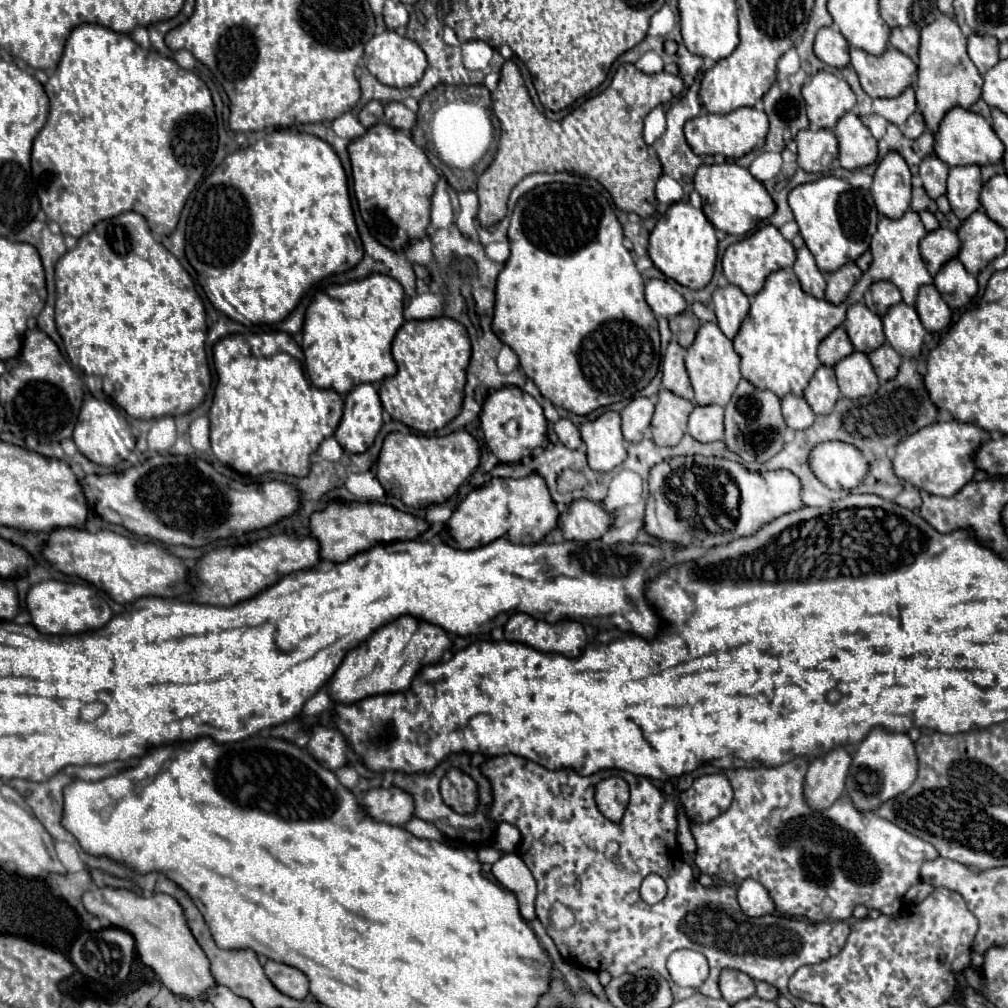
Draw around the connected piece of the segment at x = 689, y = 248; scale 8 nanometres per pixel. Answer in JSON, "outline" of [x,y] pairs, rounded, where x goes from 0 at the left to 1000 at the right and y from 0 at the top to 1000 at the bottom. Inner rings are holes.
{"outline":[[[679,199],[665,203],[659,215],[651,221],[649,229],[645,231],[643,253],[649,259],[649,263],[663,277],[669,277],[685,287],[698,287],[704,281],[710,265],[710,249],[712,249],[710,227],[700,217],[696,207],[690,207],[688,203]]]}

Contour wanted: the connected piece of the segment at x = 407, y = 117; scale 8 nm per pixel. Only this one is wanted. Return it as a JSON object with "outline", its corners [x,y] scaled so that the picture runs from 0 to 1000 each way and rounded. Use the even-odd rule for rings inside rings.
{"outline":[[[385,102],[381,108],[381,114],[379,114],[379,122],[387,124],[391,128],[407,130],[413,122],[413,112],[403,108],[399,102]]]}

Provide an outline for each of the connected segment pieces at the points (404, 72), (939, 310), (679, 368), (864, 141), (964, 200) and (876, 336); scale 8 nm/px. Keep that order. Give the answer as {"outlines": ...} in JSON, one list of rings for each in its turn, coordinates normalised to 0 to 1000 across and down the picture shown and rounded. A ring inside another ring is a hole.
{"outlines":[[[[381,31],[379,35],[369,37],[363,43],[363,61],[365,61],[365,70],[381,84],[385,86],[409,86],[413,84],[413,80],[417,80],[417,76],[421,74],[425,63],[423,63],[423,55],[421,51],[415,47],[415,43],[397,37],[393,31]]],[[[917,283],[913,285],[913,291],[911,291],[911,299],[909,299],[909,309],[913,313],[913,318],[915,322],[929,330],[929,328],[935,328],[937,324],[940,324],[942,320],[942,314],[944,314],[944,309],[942,305],[938,303],[938,299],[933,295],[931,287],[927,283]]],[[[671,336],[665,338],[663,346],[661,346],[661,352],[659,352],[659,374],[657,374],[657,382],[667,388],[669,392],[673,394],[679,394],[679,396],[688,396],[688,388],[687,388],[687,382],[685,382],[685,376],[683,376],[683,370],[679,366],[679,346],[673,342]]],[[[845,110],[839,112],[827,126],[833,144],[833,164],[837,168],[861,166],[871,158],[871,140],[861,132],[861,126]]],[[[970,164],[942,168],[938,195],[942,199],[946,213],[952,219],[956,219],[956,215],[962,215],[968,207],[972,207],[972,188],[974,176]]],[[[847,301],[841,305],[839,328],[847,346],[857,352],[863,352],[879,338],[873,314],[865,311],[857,301]]]]}

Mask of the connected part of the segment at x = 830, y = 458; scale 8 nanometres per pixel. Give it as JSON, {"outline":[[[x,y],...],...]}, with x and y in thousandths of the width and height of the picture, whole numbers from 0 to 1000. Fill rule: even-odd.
{"outline":[[[837,438],[813,439],[804,451],[804,465],[823,485],[843,487],[851,483],[861,469],[861,455]]]}

